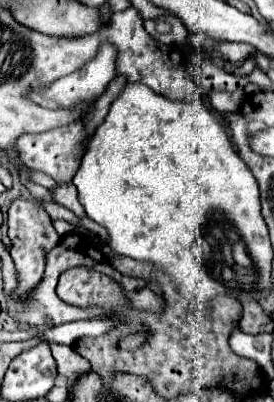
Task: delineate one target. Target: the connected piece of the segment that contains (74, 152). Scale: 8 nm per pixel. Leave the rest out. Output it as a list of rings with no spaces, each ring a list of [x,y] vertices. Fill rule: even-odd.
[[[79,119],[73,125],[65,125],[65,127],[57,127],[53,131],[45,131],[45,133],[37,133],[37,135],[21,135],[19,137],[19,153],[21,159],[27,167],[31,167],[33,171],[43,171],[47,175],[51,175],[55,181],[71,181],[77,167],[79,167],[79,159],[83,155],[83,143],[85,133],[83,133],[83,121]]]

